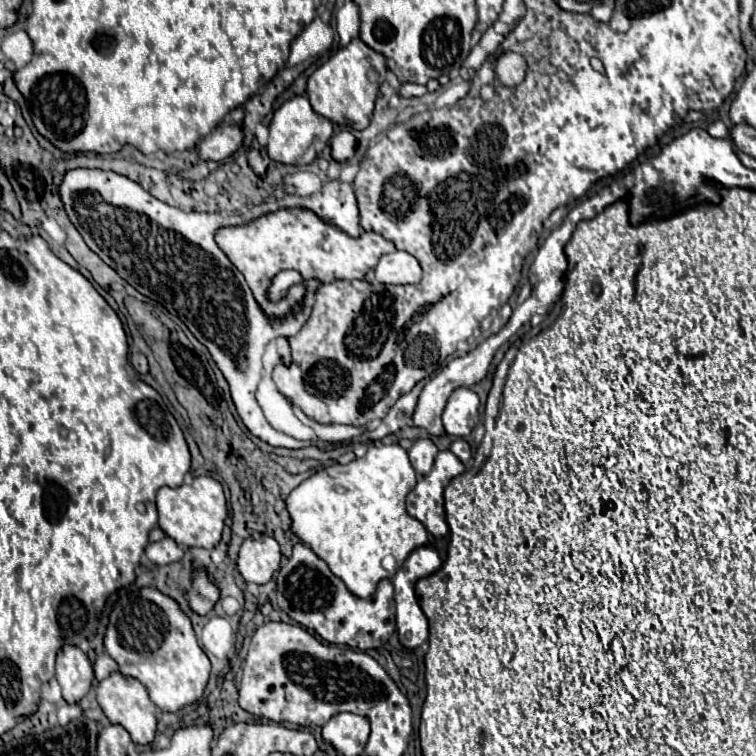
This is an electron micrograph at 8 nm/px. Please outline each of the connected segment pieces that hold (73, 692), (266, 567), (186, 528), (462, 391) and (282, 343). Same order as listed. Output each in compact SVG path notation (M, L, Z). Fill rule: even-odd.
M63 646L57 652L55 678L67 704L79 702L91 688L93 664L77 646Z
M259 534L249 536L239 550L237 570L247 584L265 584L271 580L273 572L279 570L281 550L275 538Z
M185 476L185 483L179 488L163 486L157 492L159 526L167 536L171 536L179 546L201 546L213 548L221 540L221 532L227 518L227 500L223 486L211 476Z
M457 388L443 410L443 428L447 434L465 438L479 420L479 396L469 388Z
M279 336L277 340L275 340L275 344L277 344L277 354L279 354L279 360L283 362L283 364L291 364L291 348L289 348L289 342L287 342L287 338L285 336Z

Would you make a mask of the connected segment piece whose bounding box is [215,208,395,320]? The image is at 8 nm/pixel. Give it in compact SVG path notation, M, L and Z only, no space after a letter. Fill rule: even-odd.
M299 208L271 212L245 226L221 228L215 240L219 248L227 254L227 258L237 266L237 270L245 276L265 316L275 320L281 320L299 308L305 298L307 280L319 280L321 284L335 280L363 280L365 274L377 266L383 254L395 252L395 246L375 232L363 232L361 238L355 240L345 232L337 230L335 226L329 226L319 220L313 212ZM281 270L297 270L303 282L291 286L287 296L281 302L273 304L267 298L267 288L271 284L271 278Z

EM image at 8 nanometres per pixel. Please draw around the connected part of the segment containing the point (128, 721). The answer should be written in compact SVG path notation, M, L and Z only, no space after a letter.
M119 672L111 674L109 678L105 678L103 682L99 682L97 686L97 700L105 712L105 716L109 718L111 724L121 724L129 734L131 740L135 744L141 746L149 746L155 738L155 730L157 730L157 716L155 716L155 704L149 700L147 688L133 678L127 678Z

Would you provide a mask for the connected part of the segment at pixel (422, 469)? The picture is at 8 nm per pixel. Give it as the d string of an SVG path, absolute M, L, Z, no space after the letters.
M421 438L421 440L413 442L413 446L409 450L409 460L419 476L425 476L431 472L431 466L433 466L437 452L439 450L435 448L435 444L429 438Z

